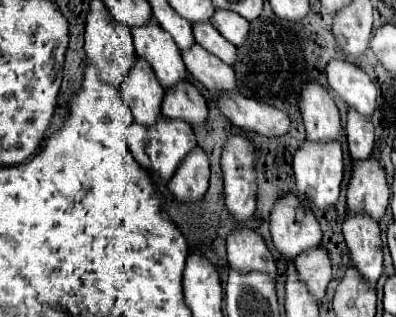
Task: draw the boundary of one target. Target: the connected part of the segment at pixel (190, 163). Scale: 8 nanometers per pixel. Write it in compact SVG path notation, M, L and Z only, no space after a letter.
M195 147L191 153L187 153L175 175L169 179L169 191L175 195L177 201L189 203L205 195L207 183L209 183L209 159L201 147Z

